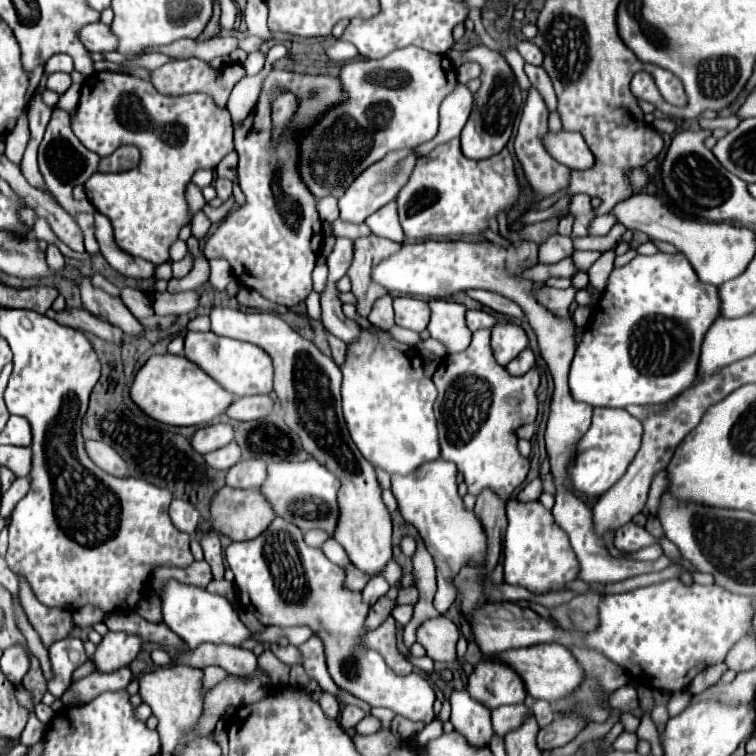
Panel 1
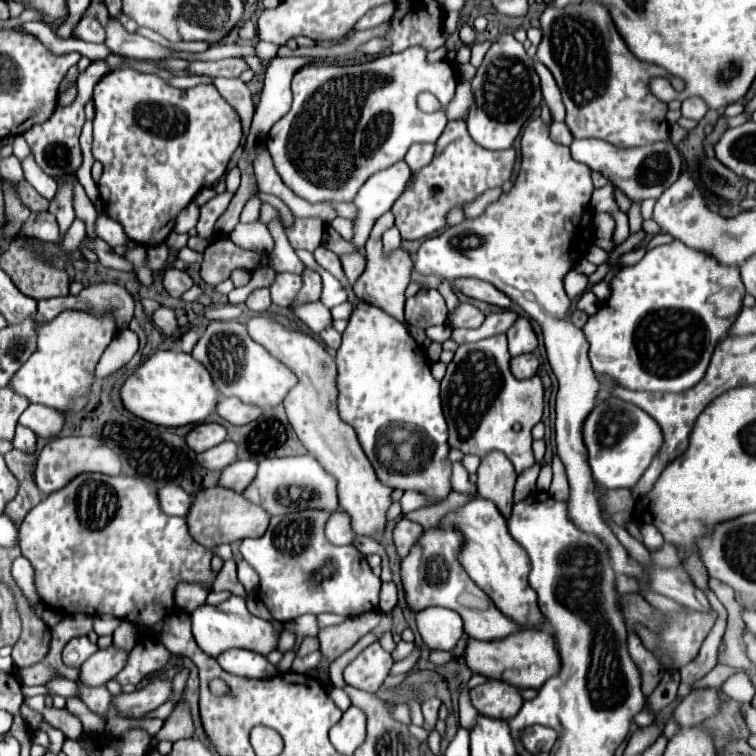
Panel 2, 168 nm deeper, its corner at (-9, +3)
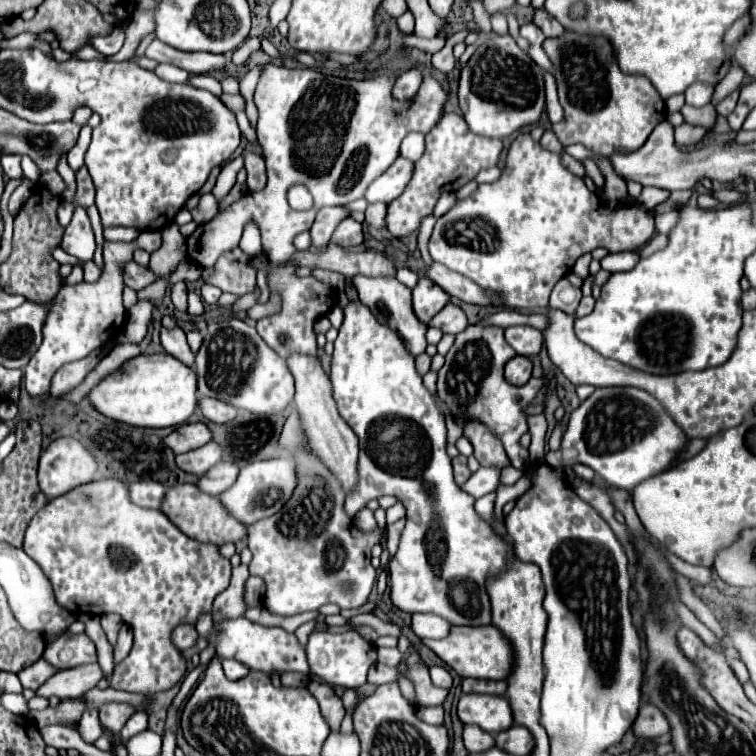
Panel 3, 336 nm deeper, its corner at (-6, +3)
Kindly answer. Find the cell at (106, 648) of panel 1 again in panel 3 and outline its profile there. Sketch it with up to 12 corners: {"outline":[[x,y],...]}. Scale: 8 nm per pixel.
{"outline":[[98,664],[52,674],[36,690],[42,698],[78,698],[94,688]]}

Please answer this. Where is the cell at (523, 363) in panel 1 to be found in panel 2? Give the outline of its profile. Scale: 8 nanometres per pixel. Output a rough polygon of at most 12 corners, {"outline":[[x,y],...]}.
{"outline":[[535,352],[515,356],[515,378],[531,378],[539,368]]}

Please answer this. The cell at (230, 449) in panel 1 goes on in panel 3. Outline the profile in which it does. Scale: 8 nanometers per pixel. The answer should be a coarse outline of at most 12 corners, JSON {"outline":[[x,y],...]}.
{"outline":[[216,442],[176,456],[180,470],[200,476],[222,458]]}

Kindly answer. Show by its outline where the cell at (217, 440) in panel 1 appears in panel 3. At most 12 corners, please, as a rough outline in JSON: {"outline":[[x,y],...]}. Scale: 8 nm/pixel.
{"outline":[[184,424],[164,438],[174,454],[184,454],[212,440],[208,426]]}

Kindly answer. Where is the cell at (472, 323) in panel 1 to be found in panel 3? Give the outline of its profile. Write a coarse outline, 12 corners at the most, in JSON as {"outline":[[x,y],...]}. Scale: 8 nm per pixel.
{"outline":[[446,304],[428,326],[444,334],[460,334],[468,318],[454,306]]}

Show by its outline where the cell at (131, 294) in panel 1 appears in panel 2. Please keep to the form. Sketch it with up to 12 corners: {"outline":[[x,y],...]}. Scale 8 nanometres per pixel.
{"outline":[[169,308],[153,312],[155,326],[165,336],[177,332],[175,314]]}

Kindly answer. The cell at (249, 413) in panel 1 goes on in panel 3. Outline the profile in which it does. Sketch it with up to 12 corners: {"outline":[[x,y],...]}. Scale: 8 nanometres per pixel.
{"outline":[[200,396],[200,414],[216,424],[234,420],[236,408]]}

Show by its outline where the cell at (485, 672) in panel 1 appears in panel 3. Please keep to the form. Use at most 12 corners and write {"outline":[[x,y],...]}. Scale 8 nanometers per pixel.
{"outline":[[464,694],[458,718],[498,734],[512,726],[502,696]]}

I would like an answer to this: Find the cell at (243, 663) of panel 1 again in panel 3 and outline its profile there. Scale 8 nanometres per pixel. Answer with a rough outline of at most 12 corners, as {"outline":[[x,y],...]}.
{"outline":[[222,660],[226,678],[240,680],[250,672],[236,660]]}

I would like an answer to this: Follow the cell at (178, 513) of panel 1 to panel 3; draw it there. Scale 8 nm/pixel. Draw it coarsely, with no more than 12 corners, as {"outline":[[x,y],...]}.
{"outline":[[154,480],[128,484],[132,502],[160,508],[166,488]]}

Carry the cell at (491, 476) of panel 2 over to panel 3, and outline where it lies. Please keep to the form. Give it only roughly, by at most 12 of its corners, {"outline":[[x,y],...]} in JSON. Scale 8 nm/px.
{"outline":[[468,422],[464,436],[474,446],[480,466],[508,466],[500,440]]}

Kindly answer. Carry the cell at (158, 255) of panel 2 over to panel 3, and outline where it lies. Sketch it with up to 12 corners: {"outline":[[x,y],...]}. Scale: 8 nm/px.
{"outline":[[136,262],[124,268],[124,282],[132,290],[142,290],[156,276]]}

